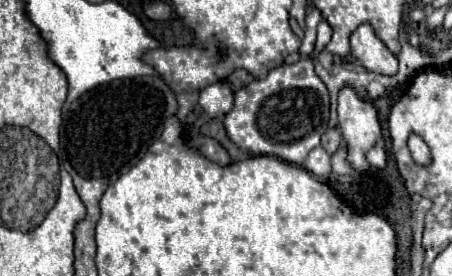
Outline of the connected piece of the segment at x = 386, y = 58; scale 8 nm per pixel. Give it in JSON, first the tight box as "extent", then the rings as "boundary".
{"extent":[340,22,398,74],"boundary":[[[368,22],[360,24],[350,36],[350,54],[340,58],[342,62],[362,66],[380,74],[394,74],[398,70],[398,60],[384,42],[376,36]]]}

